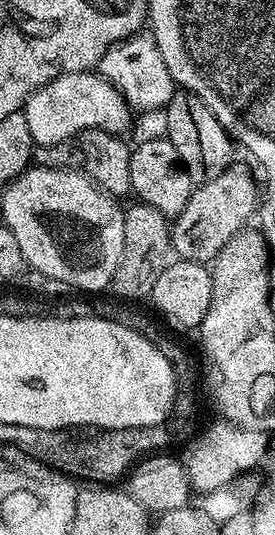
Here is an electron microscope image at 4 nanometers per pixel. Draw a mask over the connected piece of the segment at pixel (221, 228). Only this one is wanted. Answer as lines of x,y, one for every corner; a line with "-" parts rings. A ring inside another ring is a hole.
240,161
230,163
229,168
223,173
219,173
219,177
215,177
211,181
194,186
191,197
187,201
187,205
183,205
183,213
179,213
172,220
171,230
173,232
173,254
178,259
186,259
187,261
195,261
206,265
212,264
213,258
223,249
223,245
227,245
227,241
231,237
244,230
249,218
258,210
257,207
257,187
259,191
259,183
253,180
253,175
244,167

